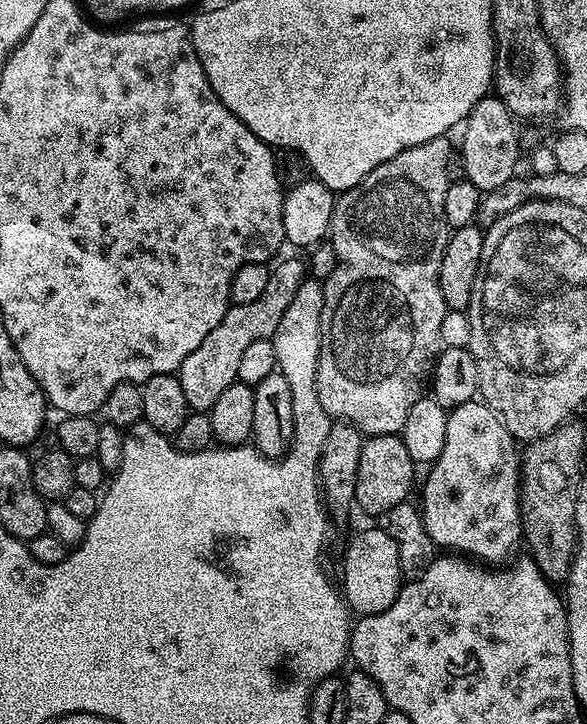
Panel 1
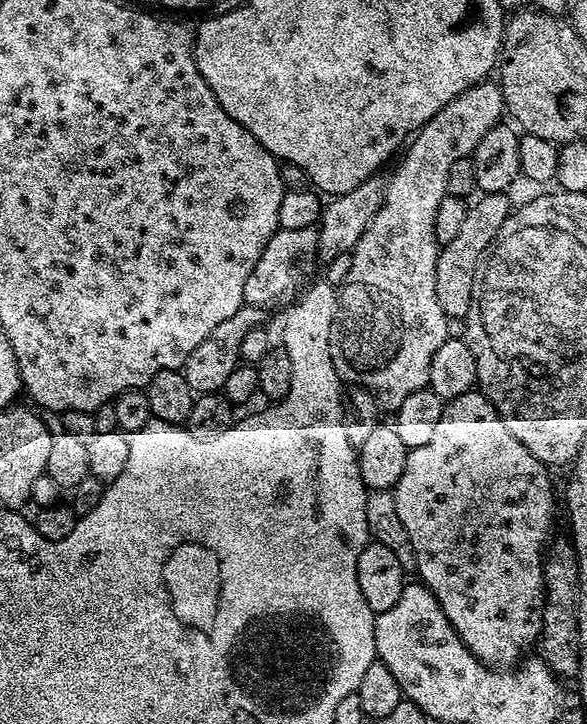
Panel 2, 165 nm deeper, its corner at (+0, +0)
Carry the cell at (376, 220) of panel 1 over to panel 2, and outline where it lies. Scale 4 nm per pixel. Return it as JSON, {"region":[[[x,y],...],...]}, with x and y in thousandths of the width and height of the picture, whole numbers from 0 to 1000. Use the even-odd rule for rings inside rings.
{"region":[[[845,113],[811,116],[801,124],[789,127],[780,135],[768,138],[760,146],[753,146],[753,152],[746,152],[746,157],[739,157],[739,163],[733,163],[733,169],[719,173],[716,181],[700,189],[698,198],[687,206],[685,214],[680,217],[680,221],[683,220],[681,228],[670,235],[668,244],[664,242],[659,244],[654,256],[654,278],[649,279],[647,287],[637,296],[630,309],[624,312],[617,329],[610,329],[606,341],[598,347],[596,378],[589,378],[586,391],[578,394],[572,416],[572,446],[566,450],[569,511],[579,518],[581,526],[593,530],[615,530],[620,536],[635,541],[649,565],[673,566],[678,561],[685,561],[685,554],[695,546],[705,544],[705,539],[719,539],[729,535],[733,500],[739,500],[739,489],[746,485],[746,478],[753,478],[753,472],[767,468],[767,459],[763,459],[767,438],[753,428],[753,423],[746,423],[746,401],[739,401],[739,373],[743,372],[743,351],[746,347],[743,325],[739,323],[739,300],[744,298],[746,285],[760,269],[760,240],[767,240],[767,229],[773,229],[773,224],[780,224],[780,218],[802,217],[818,192],[843,171],[853,170],[860,155],[859,131],[852,128],[850,115]]]}

